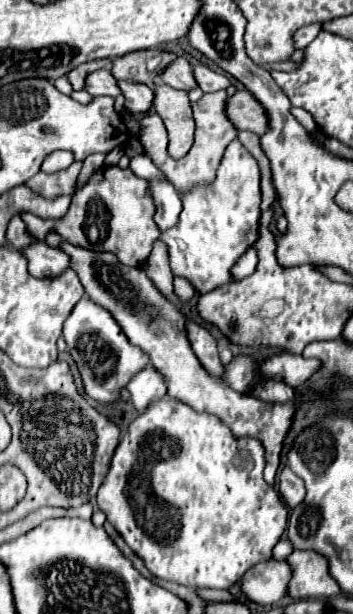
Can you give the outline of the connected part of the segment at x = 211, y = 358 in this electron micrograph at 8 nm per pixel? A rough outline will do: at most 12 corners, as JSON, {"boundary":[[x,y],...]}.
{"boundary":[[189,321],[195,355],[211,375],[223,375],[215,337]]}

